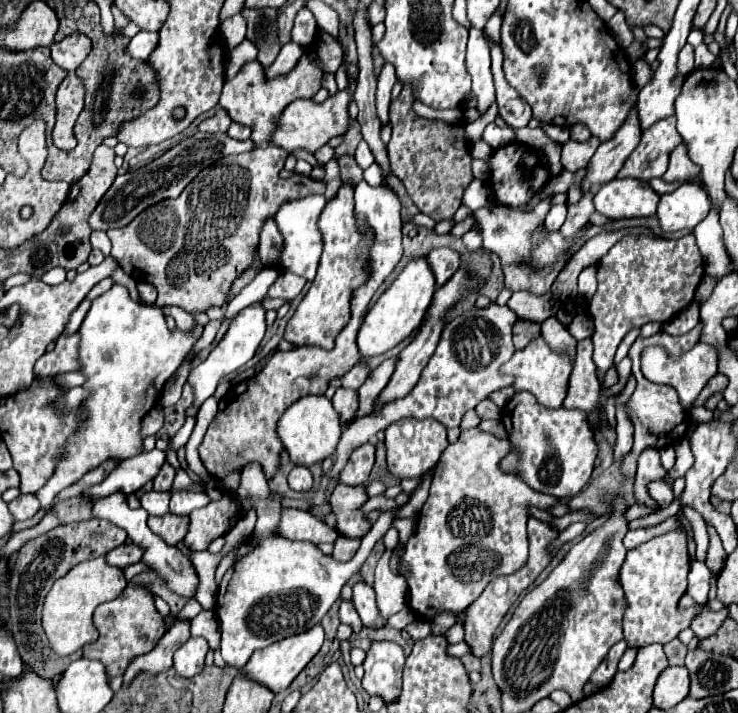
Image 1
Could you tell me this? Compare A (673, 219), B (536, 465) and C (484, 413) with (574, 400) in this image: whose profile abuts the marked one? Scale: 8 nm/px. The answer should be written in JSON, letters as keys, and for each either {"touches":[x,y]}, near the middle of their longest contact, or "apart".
{"A":"apart","B":{"touches":[575,408]},"C":"apart"}

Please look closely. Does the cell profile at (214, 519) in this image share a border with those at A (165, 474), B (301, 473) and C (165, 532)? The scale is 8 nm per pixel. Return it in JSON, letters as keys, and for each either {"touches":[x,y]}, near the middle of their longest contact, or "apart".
{"A":"apart","B":"apart","C":{"touches":[187,528]}}

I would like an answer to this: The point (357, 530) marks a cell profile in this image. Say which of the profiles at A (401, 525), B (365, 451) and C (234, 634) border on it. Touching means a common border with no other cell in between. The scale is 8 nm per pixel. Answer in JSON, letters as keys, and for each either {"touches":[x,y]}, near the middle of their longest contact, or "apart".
{"A":"apart","B":{"touches":[351,485]},"C":{"touches":[367,532]}}

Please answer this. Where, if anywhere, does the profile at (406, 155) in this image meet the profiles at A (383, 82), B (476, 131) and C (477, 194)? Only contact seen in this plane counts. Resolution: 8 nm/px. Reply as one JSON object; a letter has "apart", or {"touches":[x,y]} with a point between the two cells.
{"A":{"touches":[387,111]},"B":{"touches":[465,133]},"C":{"touches":[464,189]}}

